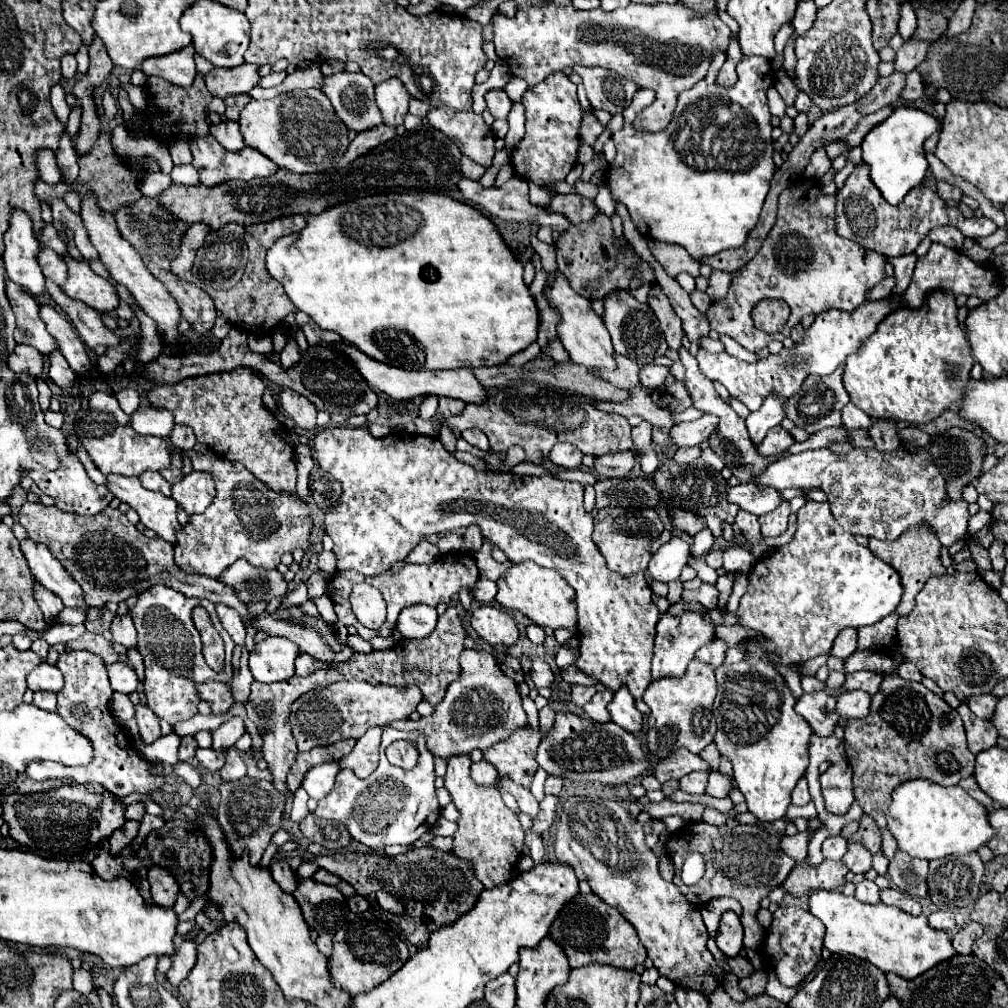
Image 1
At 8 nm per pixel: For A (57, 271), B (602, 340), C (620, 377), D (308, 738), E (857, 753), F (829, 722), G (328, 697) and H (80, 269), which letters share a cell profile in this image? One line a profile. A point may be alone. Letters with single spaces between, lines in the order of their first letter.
A
B
C
D G
E
F
H

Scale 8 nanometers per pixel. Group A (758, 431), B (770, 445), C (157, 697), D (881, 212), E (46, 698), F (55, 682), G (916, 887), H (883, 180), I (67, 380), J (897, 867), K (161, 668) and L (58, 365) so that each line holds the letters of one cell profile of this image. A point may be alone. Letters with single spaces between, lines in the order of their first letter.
A
B
C K
D
E
F
G J
H
I L

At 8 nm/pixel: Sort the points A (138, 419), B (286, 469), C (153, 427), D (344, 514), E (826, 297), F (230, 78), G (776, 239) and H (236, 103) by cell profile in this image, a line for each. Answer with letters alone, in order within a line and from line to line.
A C
B
D
E G
F
H

